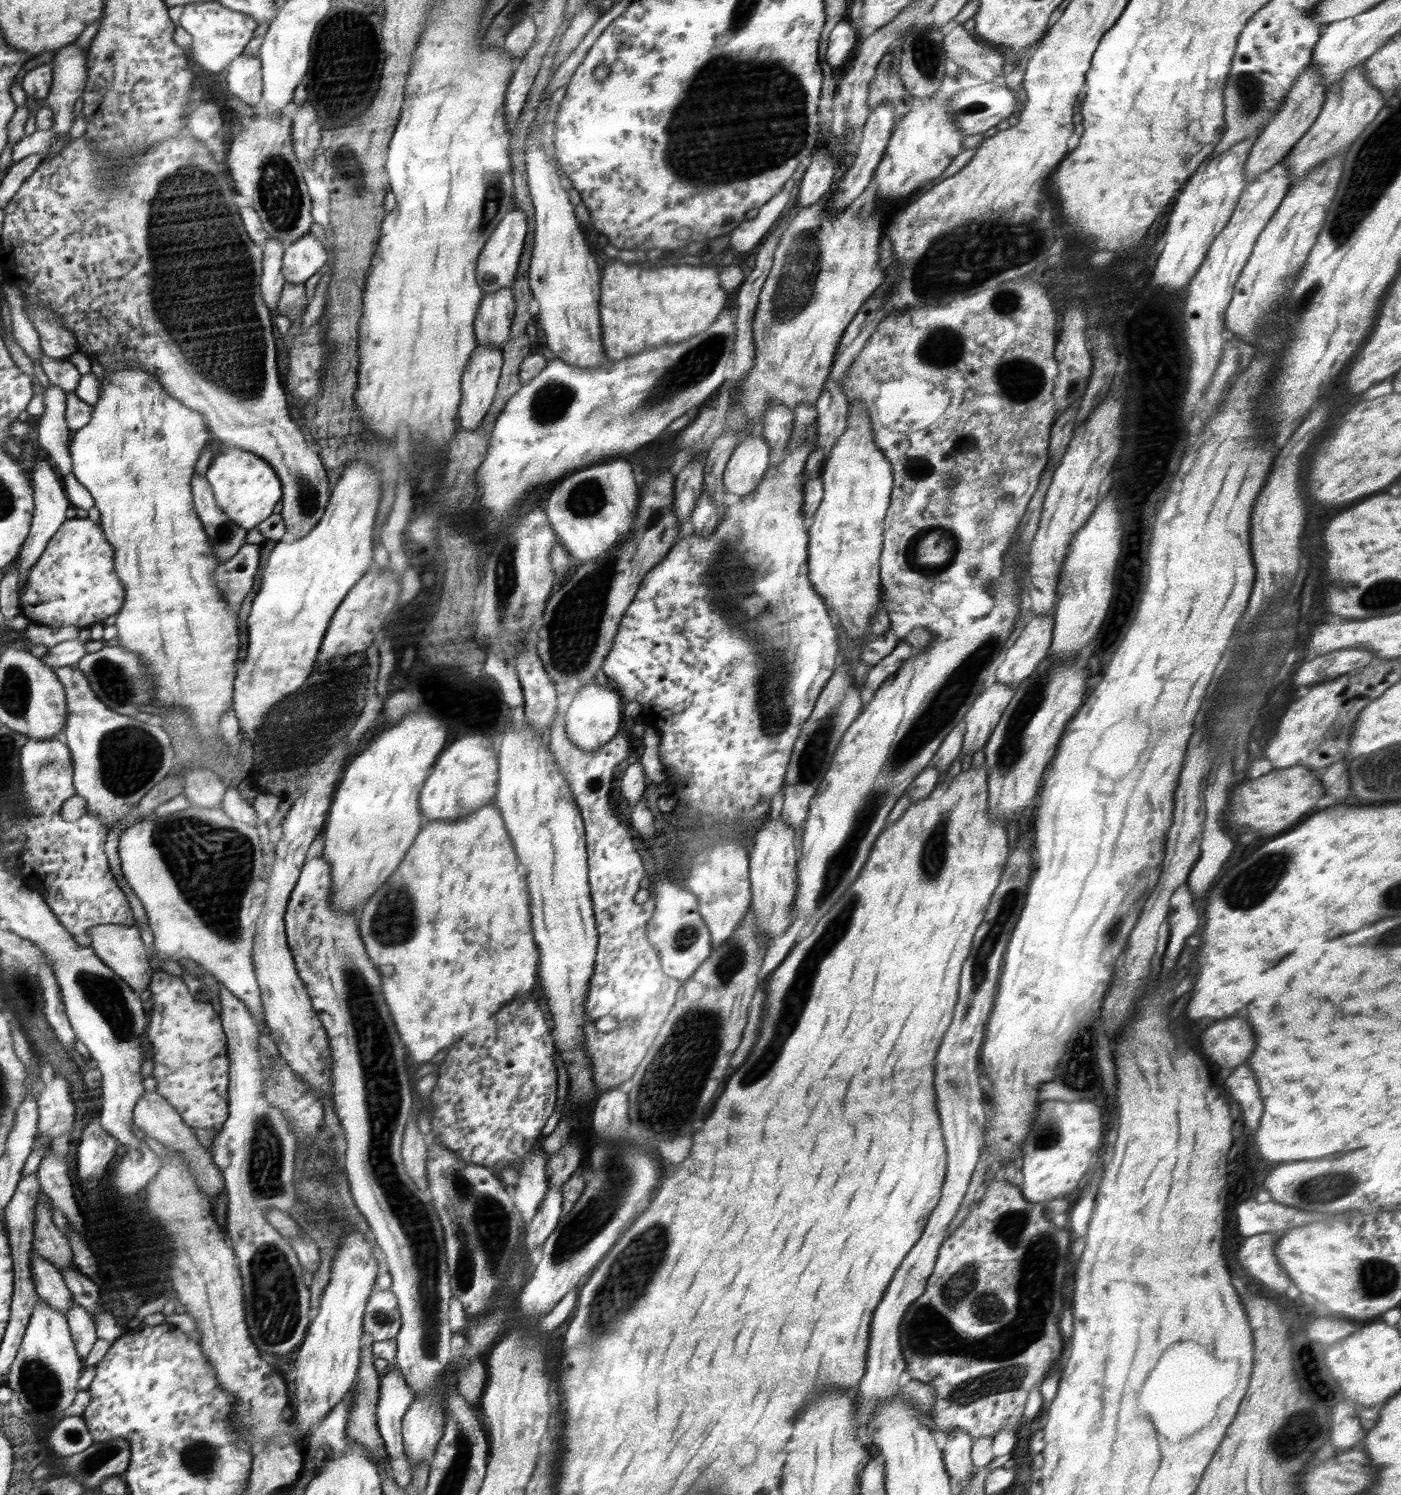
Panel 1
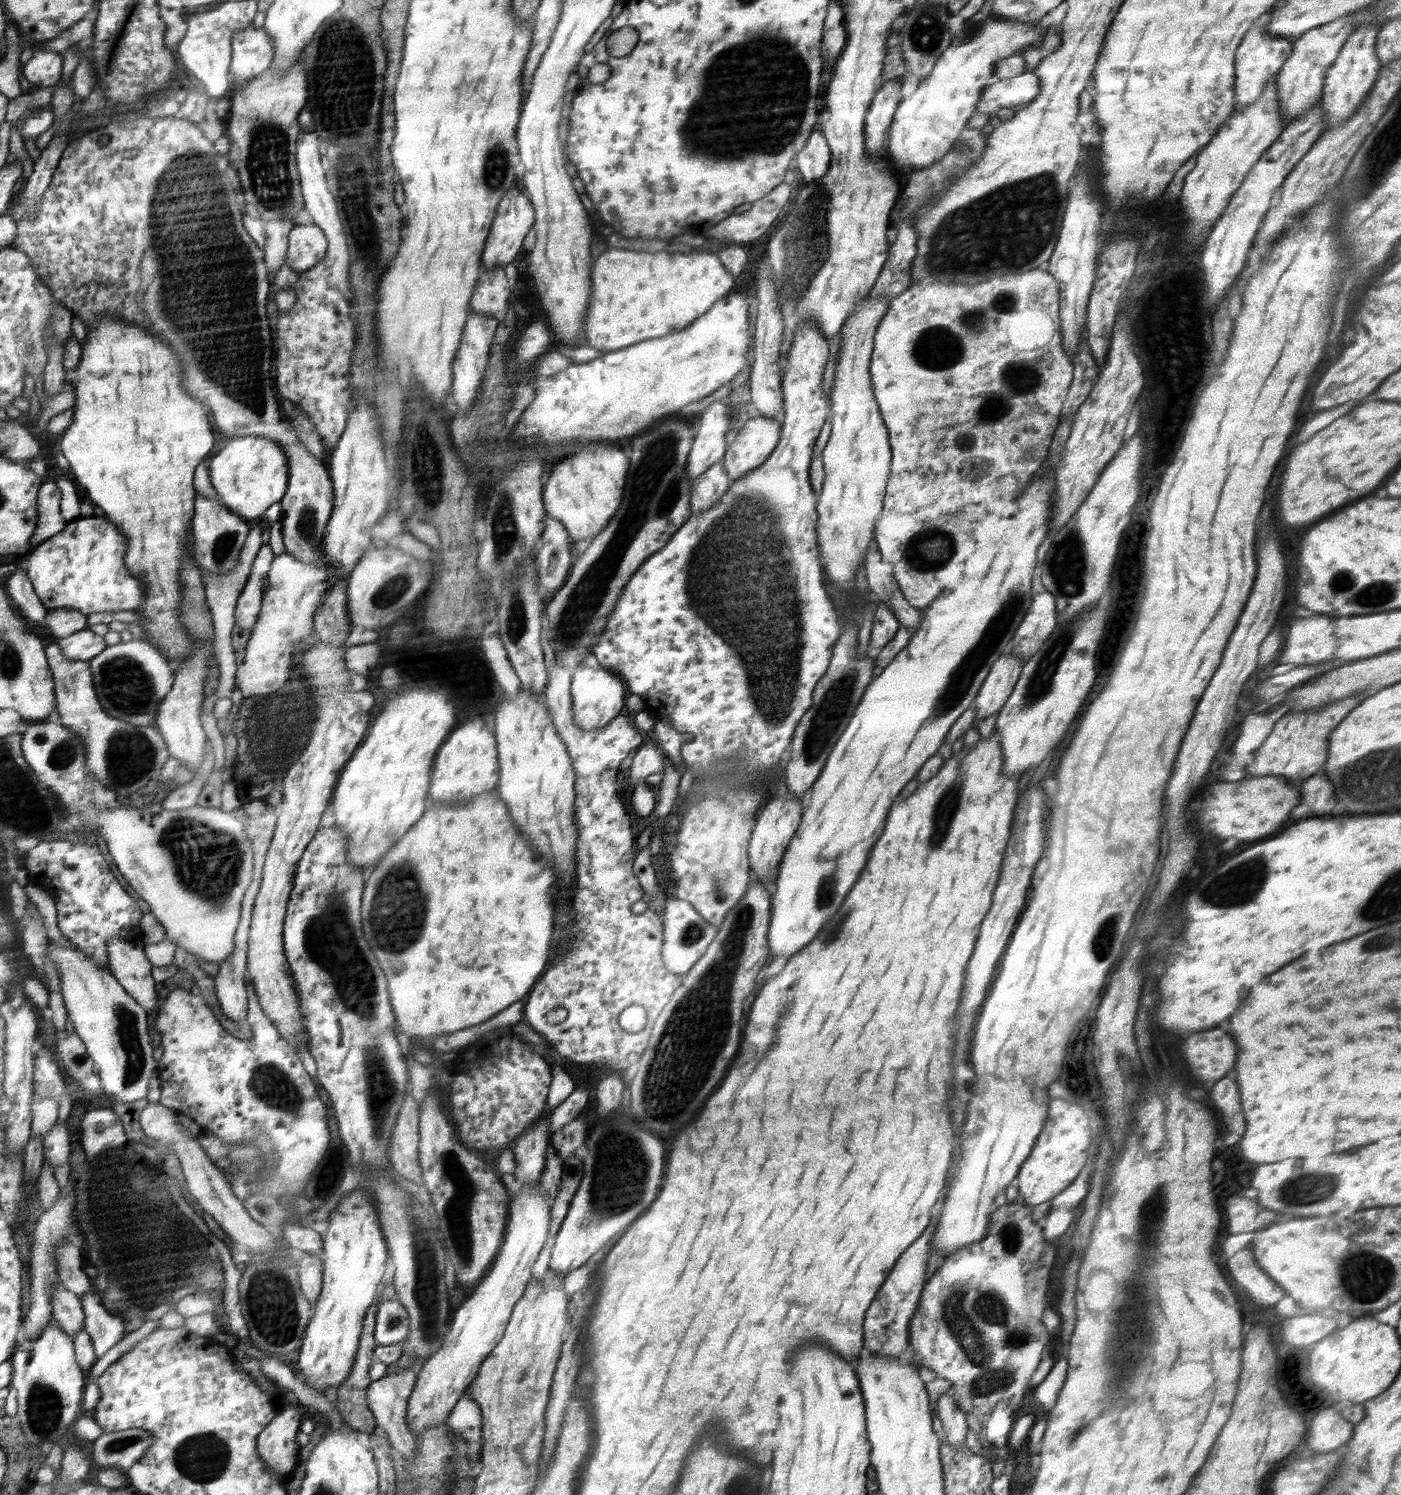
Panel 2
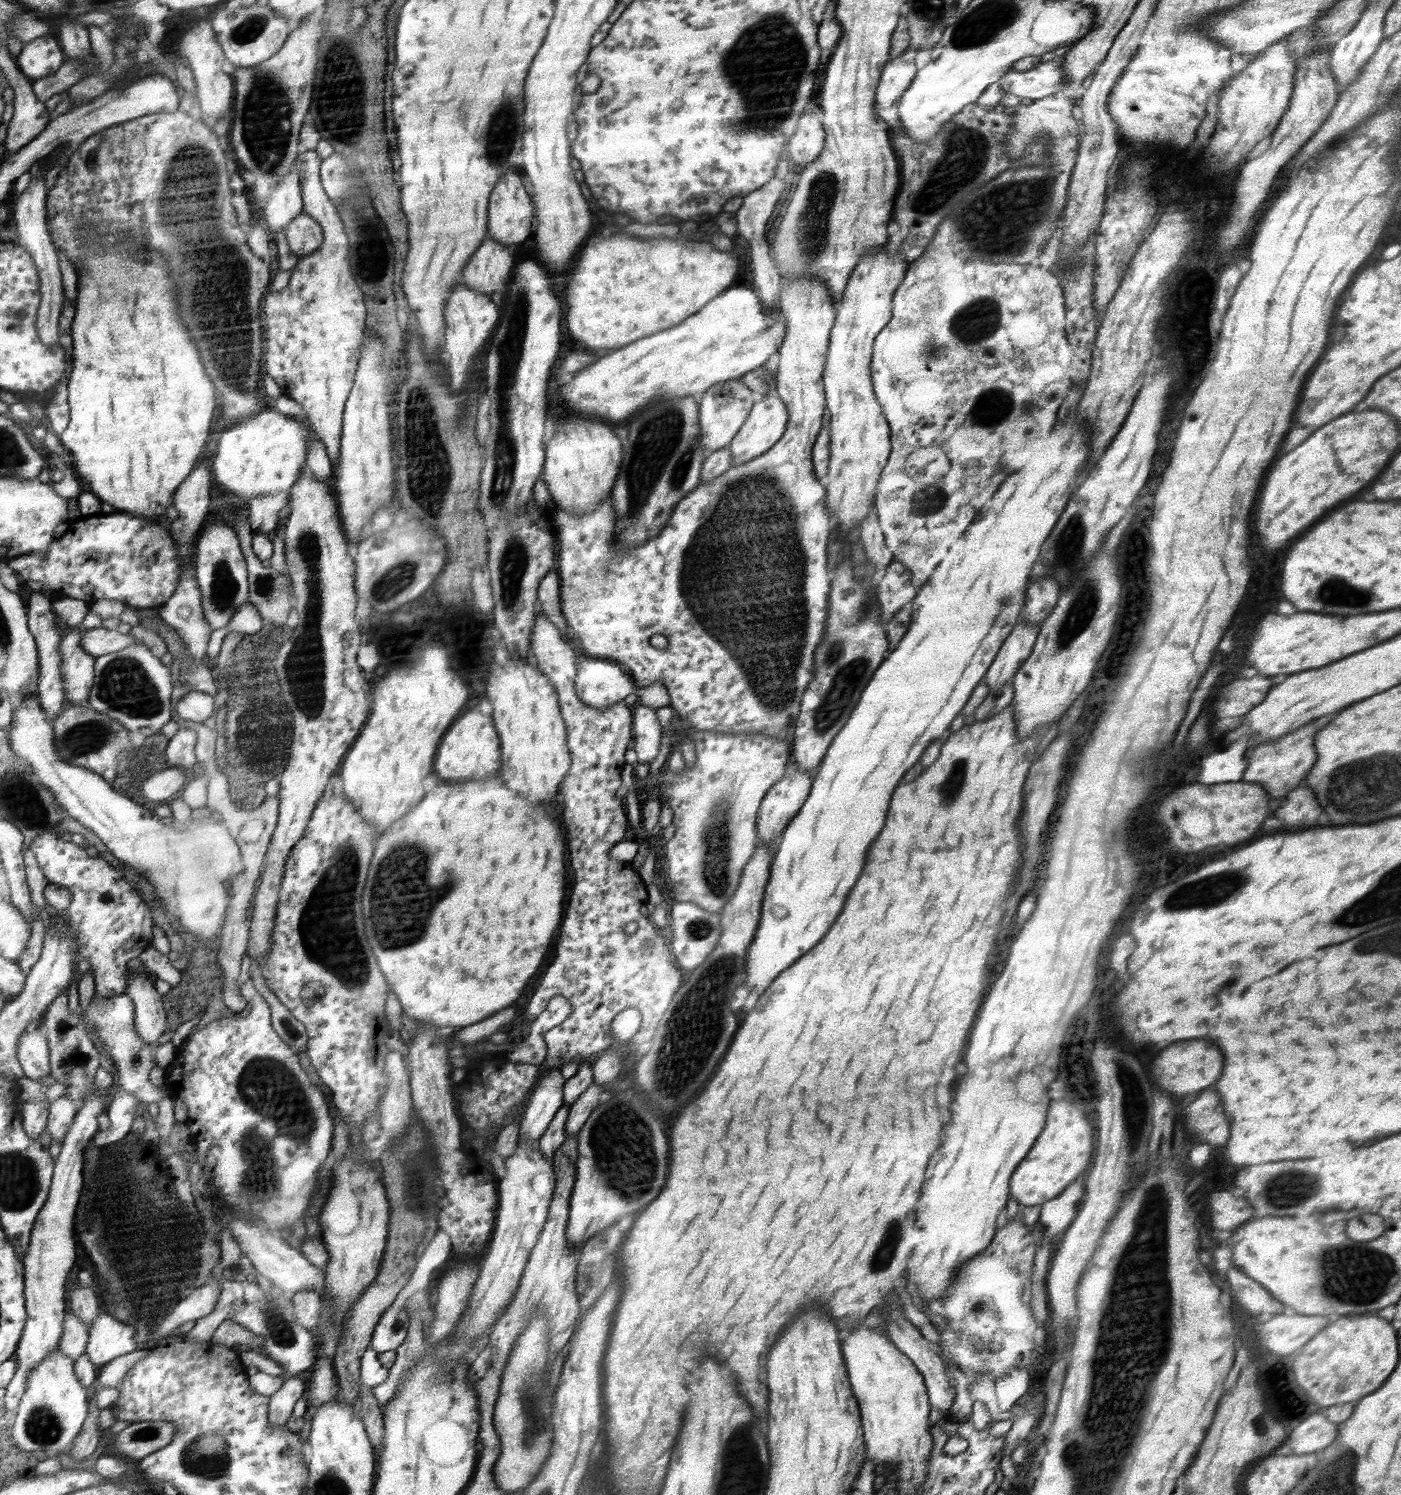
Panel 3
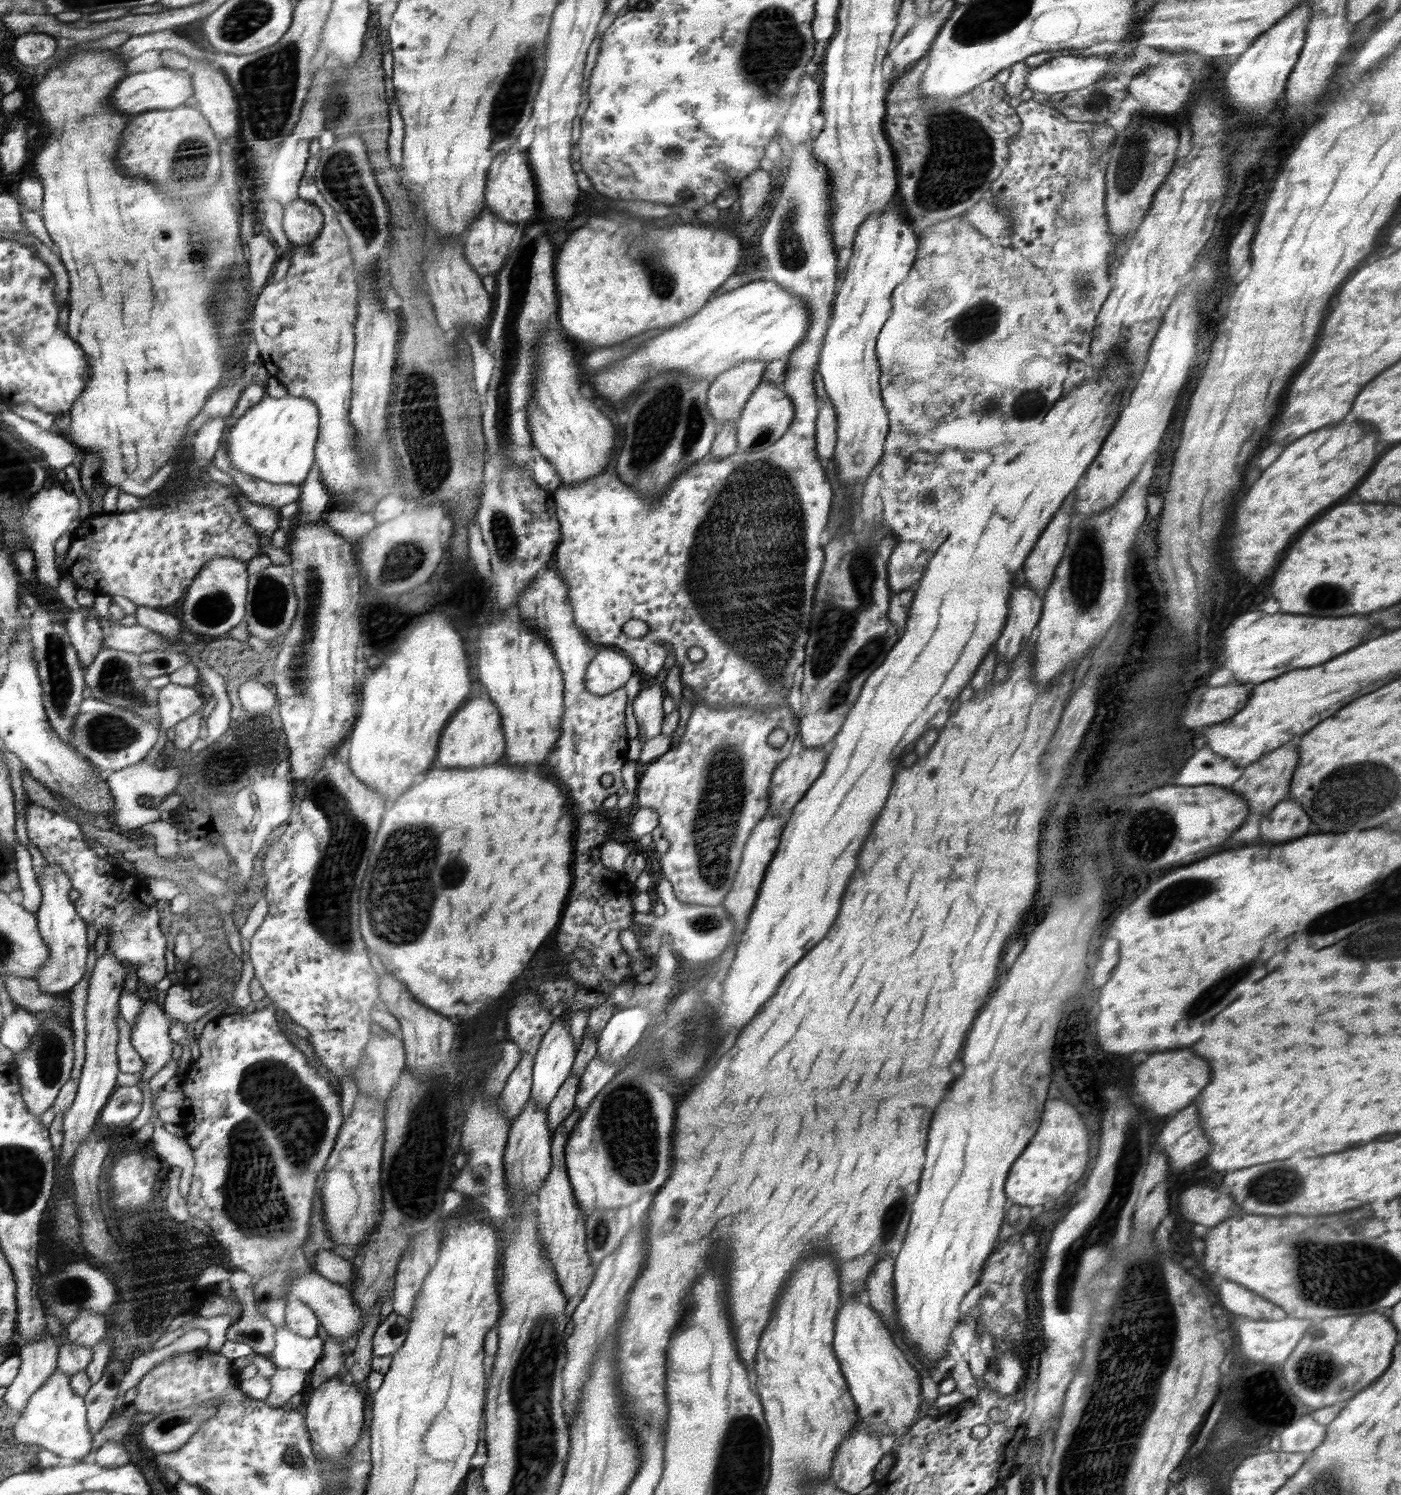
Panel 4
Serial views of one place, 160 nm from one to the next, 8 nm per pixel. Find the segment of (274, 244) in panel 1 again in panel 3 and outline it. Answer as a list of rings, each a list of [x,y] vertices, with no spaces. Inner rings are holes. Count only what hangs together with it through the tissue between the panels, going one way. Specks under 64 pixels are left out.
[[[291,168],[291,172],[279,180],[279,190],[276,190],[276,198],[268,202],[262,218],[266,220],[270,228],[271,236],[276,232],[283,232],[291,220],[303,212],[302,187],[297,168]]]

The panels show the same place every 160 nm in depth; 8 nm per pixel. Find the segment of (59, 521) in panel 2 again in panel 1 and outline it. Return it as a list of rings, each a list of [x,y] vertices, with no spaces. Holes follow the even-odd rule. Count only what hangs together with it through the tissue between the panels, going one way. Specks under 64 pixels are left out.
[[[40,460],[40,462],[35,462],[31,476],[32,487],[35,488],[36,511],[29,537],[27,538],[27,542],[24,542],[24,549],[22,553],[20,553],[18,577],[20,589],[24,586],[25,578],[30,568],[38,562],[40,556],[46,551],[46,546],[50,538],[54,536],[54,533],[60,528],[60,525],[66,522],[66,512],[72,507],[63,482],[58,480],[58,476],[54,474],[54,470],[52,470],[52,466],[50,466],[48,462],[42,462],[42,460]]]

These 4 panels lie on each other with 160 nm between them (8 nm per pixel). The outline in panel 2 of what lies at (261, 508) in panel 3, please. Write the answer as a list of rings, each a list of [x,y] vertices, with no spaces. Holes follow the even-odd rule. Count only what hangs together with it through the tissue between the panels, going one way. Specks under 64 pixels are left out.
[[[262,517],[260,522],[251,524],[251,530],[247,537],[246,544],[243,546],[242,553],[238,565],[235,566],[229,573],[223,575],[215,575],[208,569],[199,567],[202,575],[202,582],[205,588],[205,600],[211,610],[213,619],[213,648],[218,658],[218,680],[219,684],[215,690],[215,695],[218,698],[230,698],[232,691],[235,689],[235,672],[237,671],[237,662],[235,657],[235,650],[233,649],[231,638],[234,627],[234,612],[236,612],[236,603],[240,593],[245,587],[248,575],[252,570],[252,563],[262,545],[264,544],[263,534],[268,531],[269,523]]]

